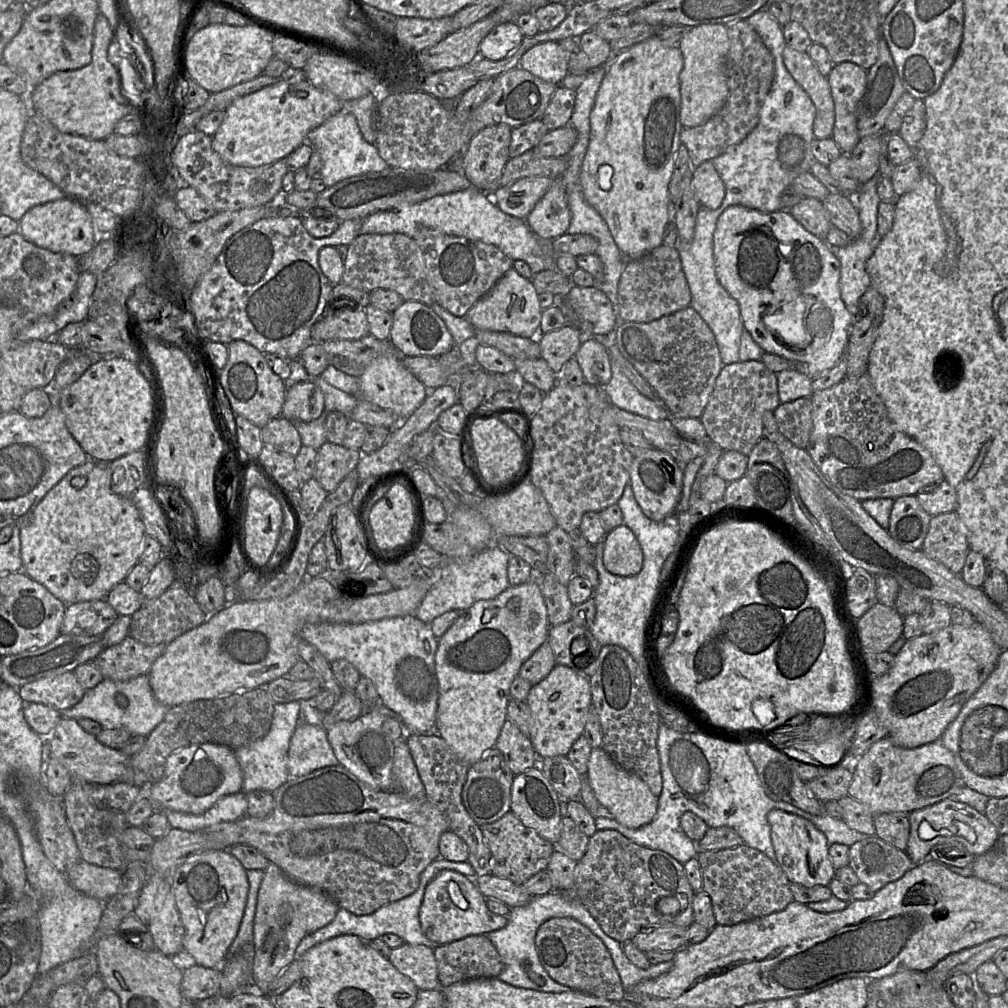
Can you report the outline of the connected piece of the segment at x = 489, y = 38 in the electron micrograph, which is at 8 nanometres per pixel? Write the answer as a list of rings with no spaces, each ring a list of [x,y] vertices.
[[[515,21],[496,25],[481,41],[479,57],[498,61],[513,52],[524,39],[524,35]]]

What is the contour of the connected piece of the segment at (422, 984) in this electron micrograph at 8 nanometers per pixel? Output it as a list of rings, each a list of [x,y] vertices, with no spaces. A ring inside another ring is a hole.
[[[404,942],[398,948],[391,949],[388,960],[400,973],[410,978],[419,990],[440,987],[433,948]]]

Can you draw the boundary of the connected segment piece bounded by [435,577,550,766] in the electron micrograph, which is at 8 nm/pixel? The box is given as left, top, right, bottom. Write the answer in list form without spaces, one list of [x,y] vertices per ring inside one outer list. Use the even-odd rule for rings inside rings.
[[[539,577],[518,586],[510,586],[494,599],[479,600],[467,610],[461,612],[453,625],[438,639],[438,647],[435,653],[435,672],[438,680],[438,706],[436,711],[436,733],[445,740],[453,753],[464,763],[471,766],[482,759],[485,754],[496,746],[501,729],[508,719],[507,706],[511,699],[510,686],[519,674],[522,664],[548,640],[550,624],[547,615],[547,607],[541,591]]]

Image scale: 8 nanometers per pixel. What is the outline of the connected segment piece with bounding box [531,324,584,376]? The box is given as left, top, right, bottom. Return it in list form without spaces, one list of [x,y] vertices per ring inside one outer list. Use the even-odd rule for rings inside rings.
[[[565,324],[558,330],[537,334],[531,339],[539,343],[541,358],[544,359],[555,374],[560,376],[565,363],[574,358],[584,337],[572,325]]]

